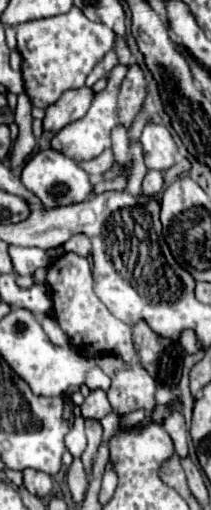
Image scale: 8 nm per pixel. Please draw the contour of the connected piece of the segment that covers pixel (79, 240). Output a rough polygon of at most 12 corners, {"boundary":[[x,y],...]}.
{"boundary":[[72,235],[64,251],[80,257],[90,255],[90,239]]}

